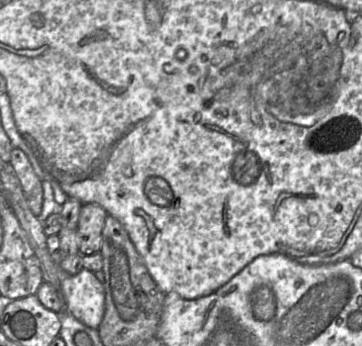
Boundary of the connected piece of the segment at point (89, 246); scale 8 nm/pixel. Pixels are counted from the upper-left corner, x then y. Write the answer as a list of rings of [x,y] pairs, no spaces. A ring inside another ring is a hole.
[[[85,203],[82,205],[76,228],[79,254],[100,253],[102,231],[107,216],[106,210],[98,204]]]

